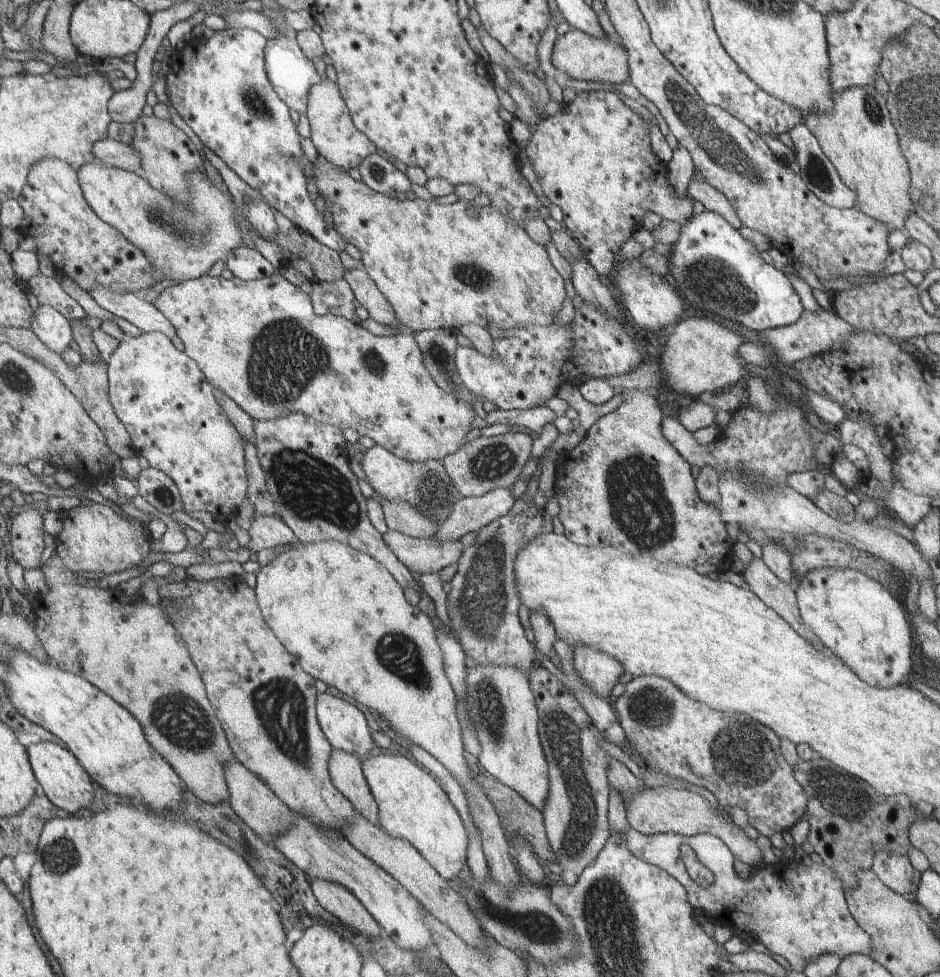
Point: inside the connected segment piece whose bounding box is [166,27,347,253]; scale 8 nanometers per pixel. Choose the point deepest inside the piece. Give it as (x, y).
(219, 86)

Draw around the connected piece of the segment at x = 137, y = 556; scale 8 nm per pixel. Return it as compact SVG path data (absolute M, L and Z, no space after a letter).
M91 501L88 506L83 506L74 502L69 510L62 513L62 532L58 536L62 546L57 546L56 554L72 572L102 572L104 576L113 572L123 572L140 565L152 550L149 530L138 521L128 520L114 512L114 508L108 503Z

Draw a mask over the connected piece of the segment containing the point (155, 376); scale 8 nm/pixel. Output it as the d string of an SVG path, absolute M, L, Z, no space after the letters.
M160 332L142 333L140 336L125 337L110 355L107 363L108 398L112 408L128 431L137 455L147 458L152 468L169 476L181 494L183 510L210 512L213 517L230 514L246 498L246 468L244 468L244 444L237 427L226 418L212 384L194 359L176 346Z

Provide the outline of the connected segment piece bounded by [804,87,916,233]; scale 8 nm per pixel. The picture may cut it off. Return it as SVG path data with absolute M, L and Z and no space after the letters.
M849 88L842 94L833 94L834 108L826 114L810 112L805 124L818 139L824 154L836 167L842 182L856 195L854 208L878 222L886 225L888 232L905 231L908 216L916 213L910 198L910 169L902 154L900 138L892 116L882 103L880 114L872 118L866 108L866 98L881 95L874 88Z

